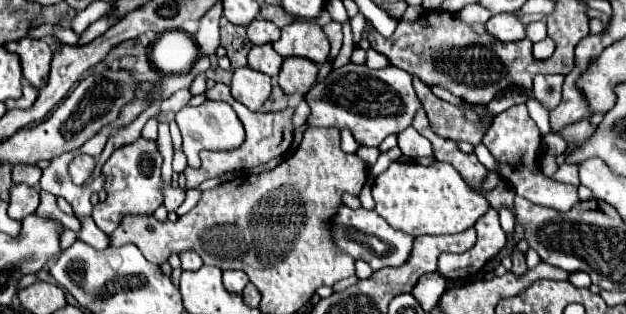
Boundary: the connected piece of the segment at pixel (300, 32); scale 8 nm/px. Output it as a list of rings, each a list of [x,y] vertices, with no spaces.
[[[297,20],[281,30],[281,38],[273,44],[275,52],[279,56],[289,58],[289,56],[299,56],[307,58],[311,62],[317,62],[319,66],[327,60],[329,56],[329,40],[321,26],[317,22],[305,22]]]

